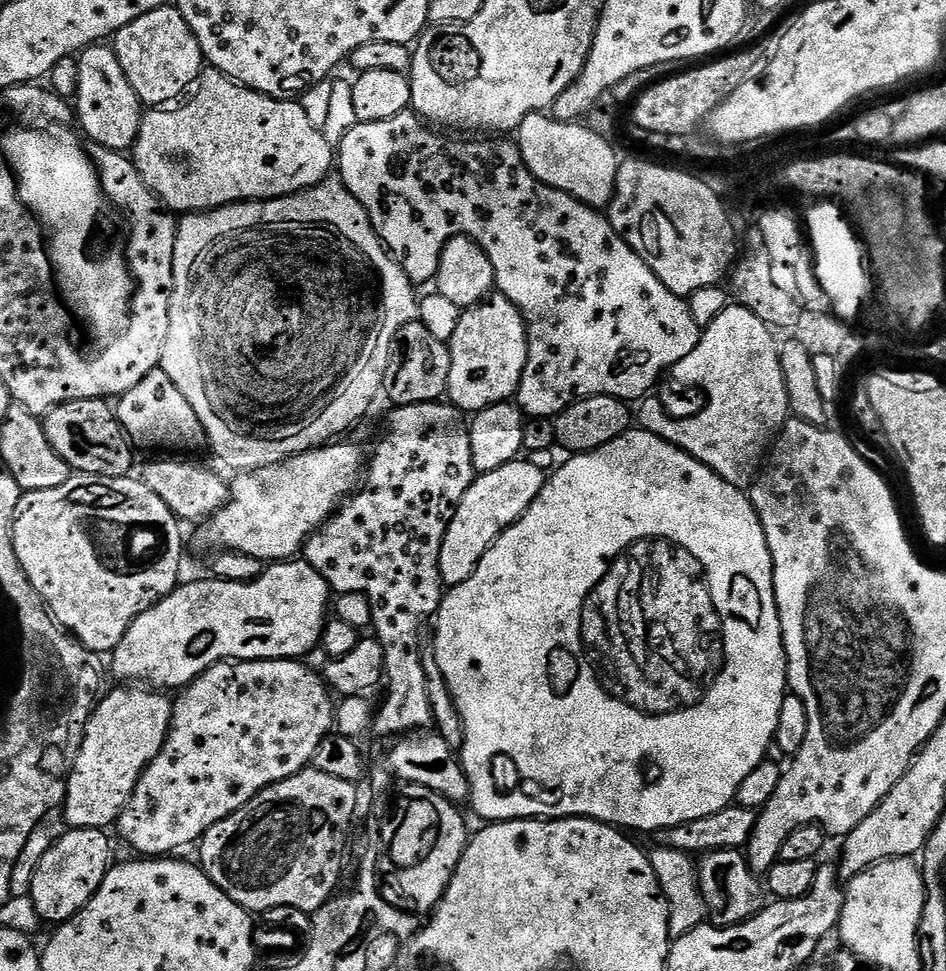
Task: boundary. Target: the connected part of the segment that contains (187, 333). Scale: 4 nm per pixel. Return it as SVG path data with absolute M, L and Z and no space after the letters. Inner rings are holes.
M329 178L305 192L295 192L273 200L240 200L236 204L211 208L208 212L190 212L181 215L176 226L174 270L177 274L184 274L191 268L192 273L189 274L188 281L185 284L183 281L181 286L172 291L172 302L175 306L170 310L170 330L166 333L166 346L162 346L159 368L166 372L170 381L177 386L179 393L190 402L191 409L204 427L207 447L212 448L213 454L222 463L229 464L230 467L236 468L235 470L274 466L298 452L323 448L325 444L343 437L340 435L350 431L371 410L372 403L382 396L386 366L390 366L392 339L396 337L398 330L402 330L402 326L406 326L418 316L417 285L409 278L396 257L385 248L362 202L358 202L358 198L350 194L344 181L339 178ZM231 427L244 428L248 436L235 432Z

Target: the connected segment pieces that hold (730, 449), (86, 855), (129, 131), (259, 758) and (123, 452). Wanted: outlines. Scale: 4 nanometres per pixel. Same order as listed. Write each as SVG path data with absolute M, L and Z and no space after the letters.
M724 308L722 314L701 331L698 346L670 369L671 378L685 380L689 386L704 384L704 388L708 388L708 396L712 396L708 412L704 412L700 420L676 424L675 418L666 414L659 398L648 398L639 405L639 423L641 420L647 431L688 452L728 484L741 490L751 489L770 445L790 418L780 349L772 335L773 329L750 309Z
M73 828L68 830L52 848L46 851L45 856L38 862L34 870L31 898L34 902L34 910L38 910L41 921L59 926L64 921L74 918L94 898L98 886L102 886L102 878L106 878L112 860L112 844L108 841L109 833L102 828Z
M97 42L79 53L76 61L78 90L74 105L80 115L80 124L93 140L93 145L127 153L136 143L145 109L138 94L134 94L134 86L130 86L130 78L126 78L126 70L122 70L122 62L118 62L115 51L103 46L103 43Z
M299 659L221 662L207 668L197 680L193 680L177 696L180 697L175 697L172 706L172 727L168 729L164 748L153 758L147 770L140 775L140 781L136 783L134 794L118 821L121 838L136 851L133 853L144 858L164 858L169 854L179 853L176 851L186 847L187 844L195 845L200 837L206 834L206 830L210 830L210 826L222 822L222 818L234 814L242 806L246 806L246 802L250 802L250 798L254 798L266 786L277 784L294 774L303 772L311 765L318 746L322 746L322 742L333 731L336 719L337 705L334 703L333 693L324 682L323 675L317 669L309 668L307 663L301 662Z
M75 400L66 402L43 417L44 433L50 438L50 446L58 450L58 454L72 467L73 473L85 476L127 476L133 470L132 451L134 445L128 439L123 426L116 416L115 407L108 400Z

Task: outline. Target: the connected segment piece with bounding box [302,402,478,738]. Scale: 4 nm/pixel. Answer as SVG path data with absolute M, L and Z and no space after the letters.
M433 402L430 404L401 404L399 406L393 407L391 410L393 412L390 413L388 416L388 429L385 430L384 437L382 437L381 440L377 442L376 449L373 450L372 456L370 452L370 459L367 461L366 464L366 475L363 477L359 489L353 492L347 500L343 501L340 507L332 513L332 517L330 517L330 519L327 520L324 525L322 525L320 528L317 528L316 531L308 537L308 540L304 543L304 547L302 549L302 556L303 559L308 561L308 564L310 566L314 566L314 570L318 570L318 574L322 574L322 578L326 578L328 587L333 593L341 594L344 592L361 592L366 596L366 598L369 599L370 606L372 607L371 627L374 629L374 631L376 630L376 632L374 632L374 639L377 640L377 642L379 642L379 644L382 646L382 654L384 655L384 674L386 677L386 688L388 684L388 693L385 694L384 701L381 702L380 708L378 704L378 707L375 709L374 712L374 728L377 728L377 730L380 731L381 734L384 736L392 736L391 738L400 738L409 733L423 733L425 730L431 729L433 727L432 711L430 710L430 694L426 694L426 672L422 670L422 654L424 653L425 649L422 647L422 645L420 645L420 631L423 630L424 623L426 623L427 620L429 623L430 618L435 617L436 613L439 612L440 604L444 600L446 585L444 579L440 577L440 567L438 566L438 558L442 554L442 538L446 538L446 530L448 529L448 527L450 526L450 522L454 518L454 510L458 506L458 502L462 502L462 494L466 494L466 490L470 490L470 486L473 484L473 482L476 481L478 473L476 471L476 467L474 466L474 457L470 454L470 434L468 433L469 421L466 419L465 413L461 412L455 404L451 402Z

